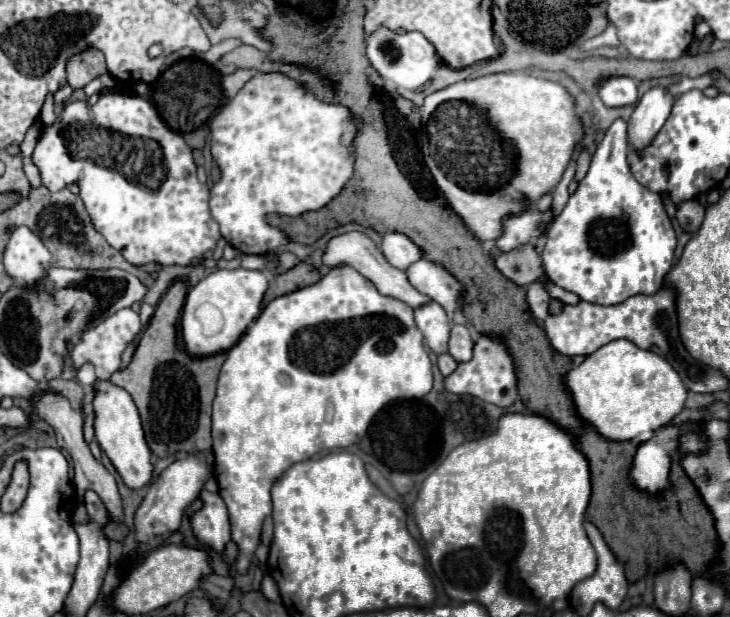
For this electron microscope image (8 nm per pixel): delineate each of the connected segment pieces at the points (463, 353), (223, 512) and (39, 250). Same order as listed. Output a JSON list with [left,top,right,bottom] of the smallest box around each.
[[449,324,473,362],[191,492,231,552],[3,226,51,286]]

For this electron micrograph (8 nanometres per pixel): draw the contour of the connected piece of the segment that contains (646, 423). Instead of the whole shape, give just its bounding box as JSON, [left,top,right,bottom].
[567,340,687,441]

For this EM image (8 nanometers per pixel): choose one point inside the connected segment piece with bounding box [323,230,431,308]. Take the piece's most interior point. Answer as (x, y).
(356, 249)

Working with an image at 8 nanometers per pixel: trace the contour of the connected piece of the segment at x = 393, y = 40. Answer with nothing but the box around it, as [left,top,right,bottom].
[365,26,439,90]

